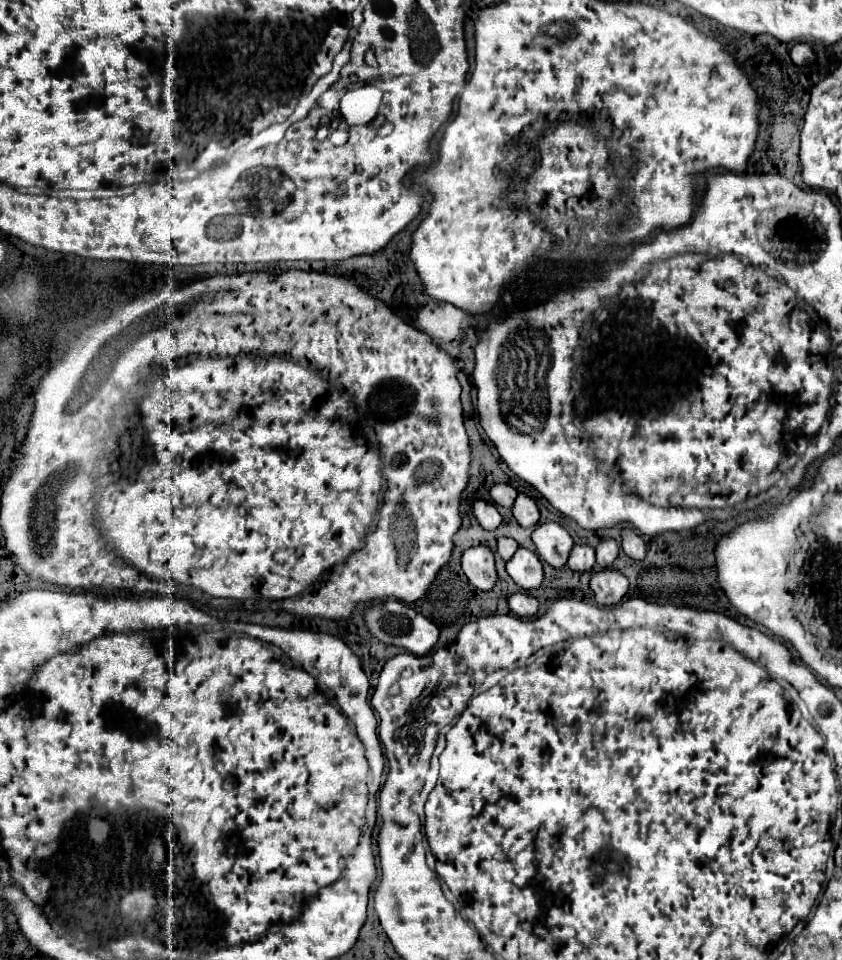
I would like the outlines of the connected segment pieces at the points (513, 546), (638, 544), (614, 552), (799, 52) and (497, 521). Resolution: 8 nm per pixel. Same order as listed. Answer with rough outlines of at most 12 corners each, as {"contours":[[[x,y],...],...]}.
{"contours":[[[508,537],[498,539],[498,555],[510,561],[518,543]],[[624,531],[624,553],[634,561],[646,557],[642,537]],[[604,539],[596,547],[596,565],[600,569],[612,567],[618,557],[614,539]],[[796,43],[790,49],[794,65],[812,65],[816,61],[812,47]],[[476,501],[472,513],[484,529],[498,529],[502,515],[494,503]]]}

